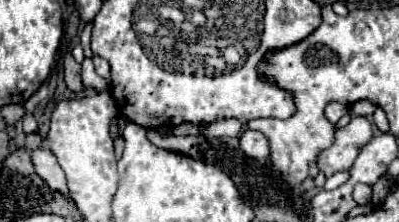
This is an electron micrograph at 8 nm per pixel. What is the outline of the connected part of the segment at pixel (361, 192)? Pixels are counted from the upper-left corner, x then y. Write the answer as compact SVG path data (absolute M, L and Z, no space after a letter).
M357 184L355 192L353 192L353 198L355 198L357 204L369 204L371 202L371 186Z

